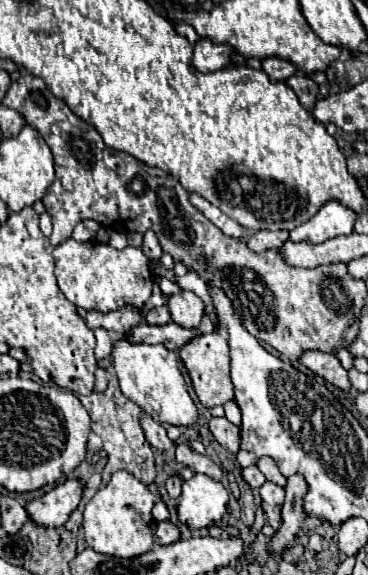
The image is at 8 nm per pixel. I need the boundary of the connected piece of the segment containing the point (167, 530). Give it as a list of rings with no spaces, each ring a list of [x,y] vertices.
[[[170,520],[158,522],[158,530],[156,530],[156,536],[154,536],[154,542],[156,544],[170,544],[170,542],[176,542],[176,540],[180,540],[180,528],[176,524],[172,524]]]

